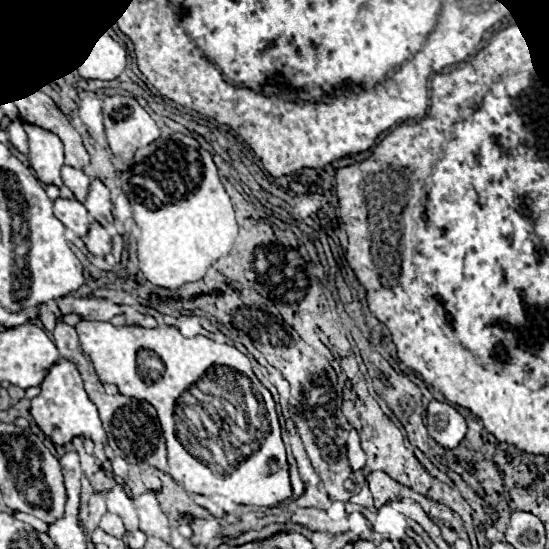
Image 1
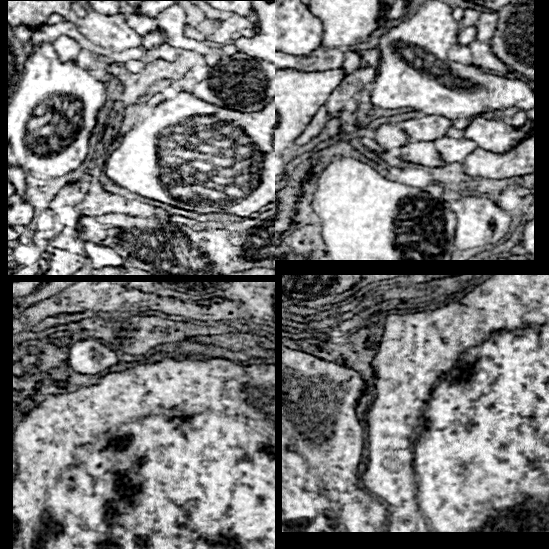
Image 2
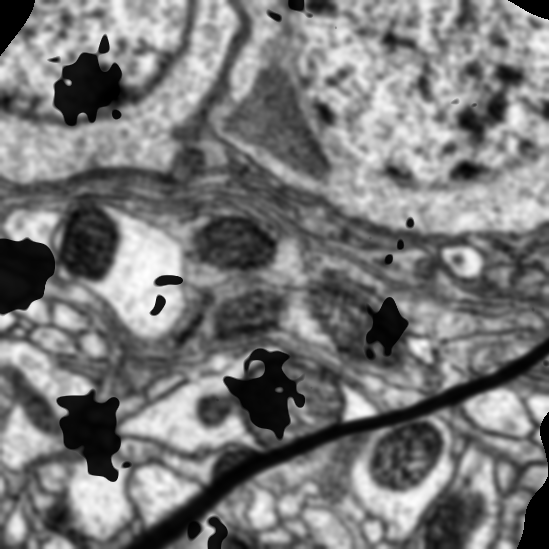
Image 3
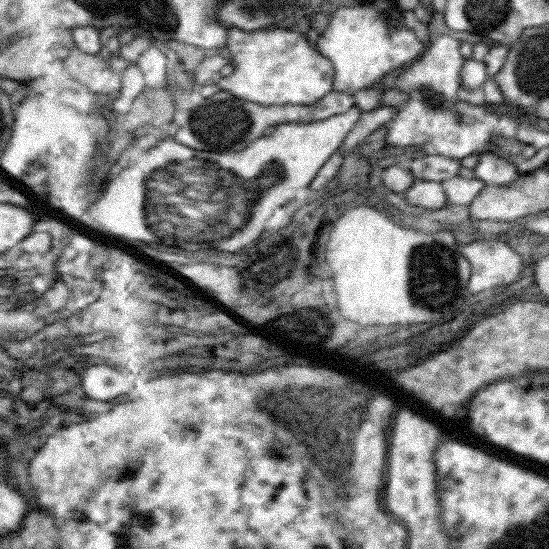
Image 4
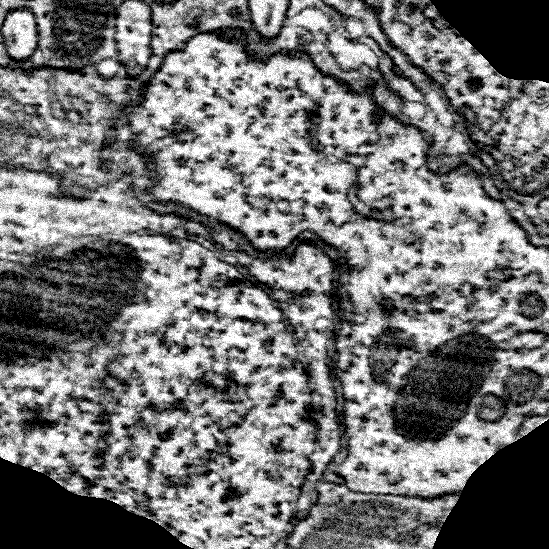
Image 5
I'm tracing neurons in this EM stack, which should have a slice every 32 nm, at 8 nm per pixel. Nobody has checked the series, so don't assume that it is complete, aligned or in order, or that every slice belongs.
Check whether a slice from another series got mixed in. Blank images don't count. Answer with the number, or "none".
5

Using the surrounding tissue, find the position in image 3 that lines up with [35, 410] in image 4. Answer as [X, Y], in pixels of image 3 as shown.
[536, 260]

